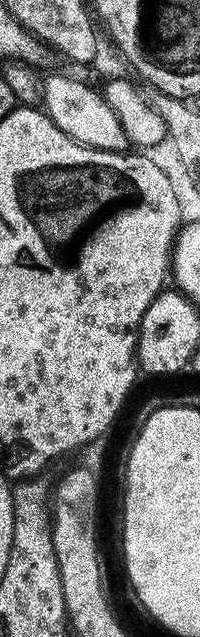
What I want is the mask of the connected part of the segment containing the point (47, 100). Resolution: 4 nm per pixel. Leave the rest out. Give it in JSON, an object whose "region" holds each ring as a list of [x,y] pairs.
{"region":[[[53,73],[44,78],[41,95],[43,98],[43,112],[71,138],[80,145],[92,149],[102,149],[112,153],[124,153],[130,148],[127,135],[123,127],[119,127],[119,119],[115,119],[115,111],[105,101],[104,92],[92,89],[85,81],[76,81],[73,77],[64,77],[61,73]]]}

